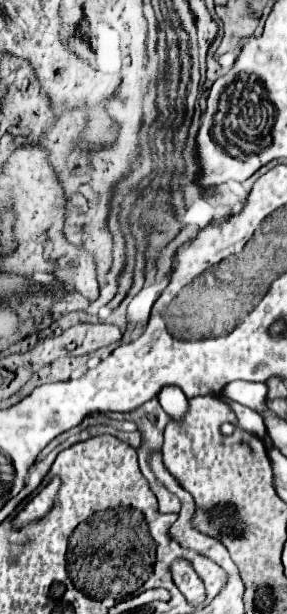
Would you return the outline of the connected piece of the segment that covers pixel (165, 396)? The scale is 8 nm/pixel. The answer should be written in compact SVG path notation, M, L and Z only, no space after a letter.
M161 387L157 397L161 407L173 421L183 419L183 415L187 413L187 397L179 387Z

